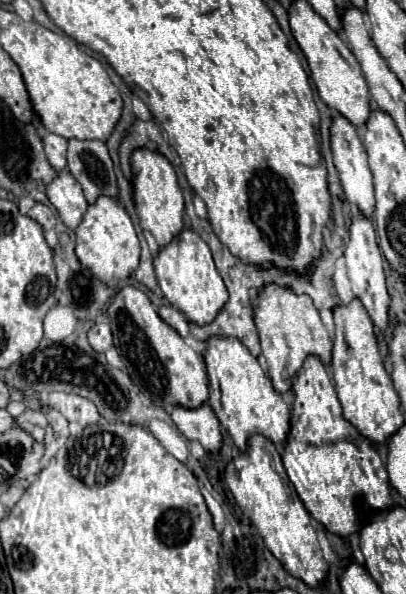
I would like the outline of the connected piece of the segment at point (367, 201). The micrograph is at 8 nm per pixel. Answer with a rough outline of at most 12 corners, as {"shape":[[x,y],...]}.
{"shape":[[338,115],[332,123],[334,165],[344,195],[366,219],[374,185],[358,131]]}

